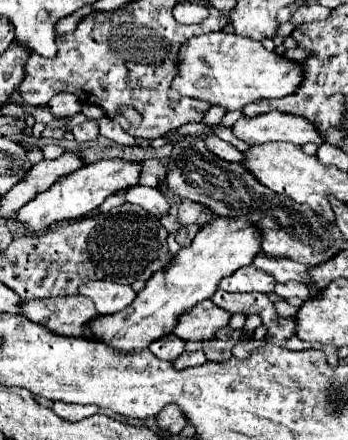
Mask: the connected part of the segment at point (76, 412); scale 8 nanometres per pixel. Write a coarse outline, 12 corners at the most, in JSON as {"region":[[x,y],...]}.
{"region":[[54,402],[52,410],[70,422],[96,414],[100,408]]}

